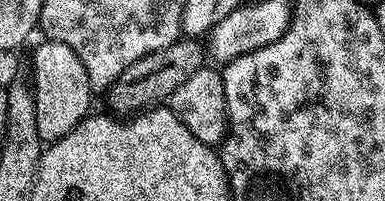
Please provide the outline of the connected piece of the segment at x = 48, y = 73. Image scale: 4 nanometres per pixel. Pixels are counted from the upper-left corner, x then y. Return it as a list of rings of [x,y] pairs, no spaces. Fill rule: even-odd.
[[[42,41],[42,46],[33,54],[33,78],[31,77],[31,89],[35,100],[35,124],[39,124],[39,136],[42,143],[48,144],[63,140],[67,132],[71,132],[90,113],[89,97],[91,91],[87,80],[87,68],[83,68],[83,60],[67,48],[67,44],[58,42]]]

